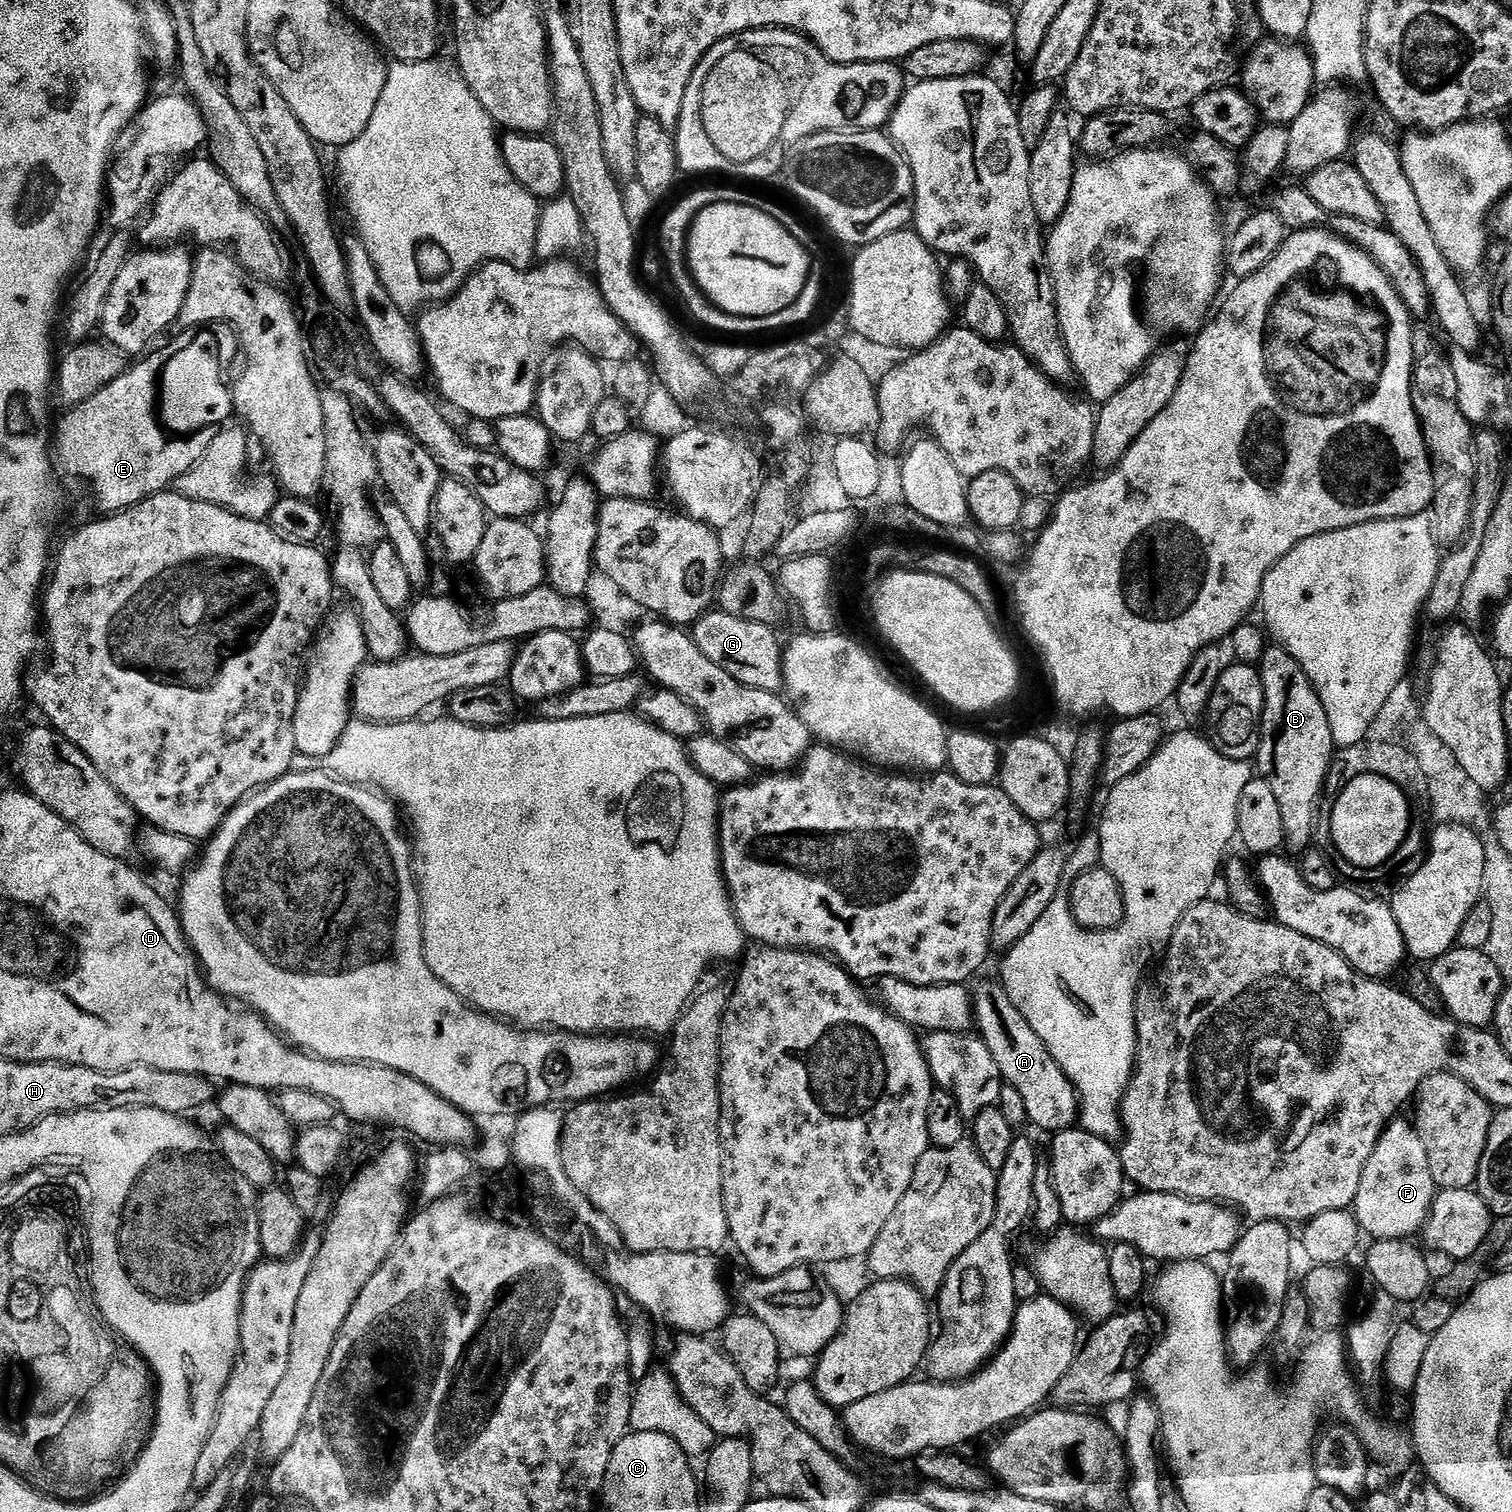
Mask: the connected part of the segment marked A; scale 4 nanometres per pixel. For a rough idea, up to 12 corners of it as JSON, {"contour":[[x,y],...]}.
{"contour":[[1001,985],[974,1020],[1029,1123],[1057,1134],[1082,1112],[1077,1090]]}

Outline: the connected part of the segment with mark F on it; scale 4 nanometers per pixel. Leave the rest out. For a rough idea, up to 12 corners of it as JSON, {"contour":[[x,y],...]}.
{"contour":[[1393,1119],[1366,1164],[1356,1221],[1412,1238],[1438,1195],[1426,1146]]}

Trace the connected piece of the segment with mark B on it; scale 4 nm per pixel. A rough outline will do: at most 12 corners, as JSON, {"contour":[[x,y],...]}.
{"contour":[[1262,662],[1268,760],[1287,847],[1316,828],[1337,746],[1306,670]]}

